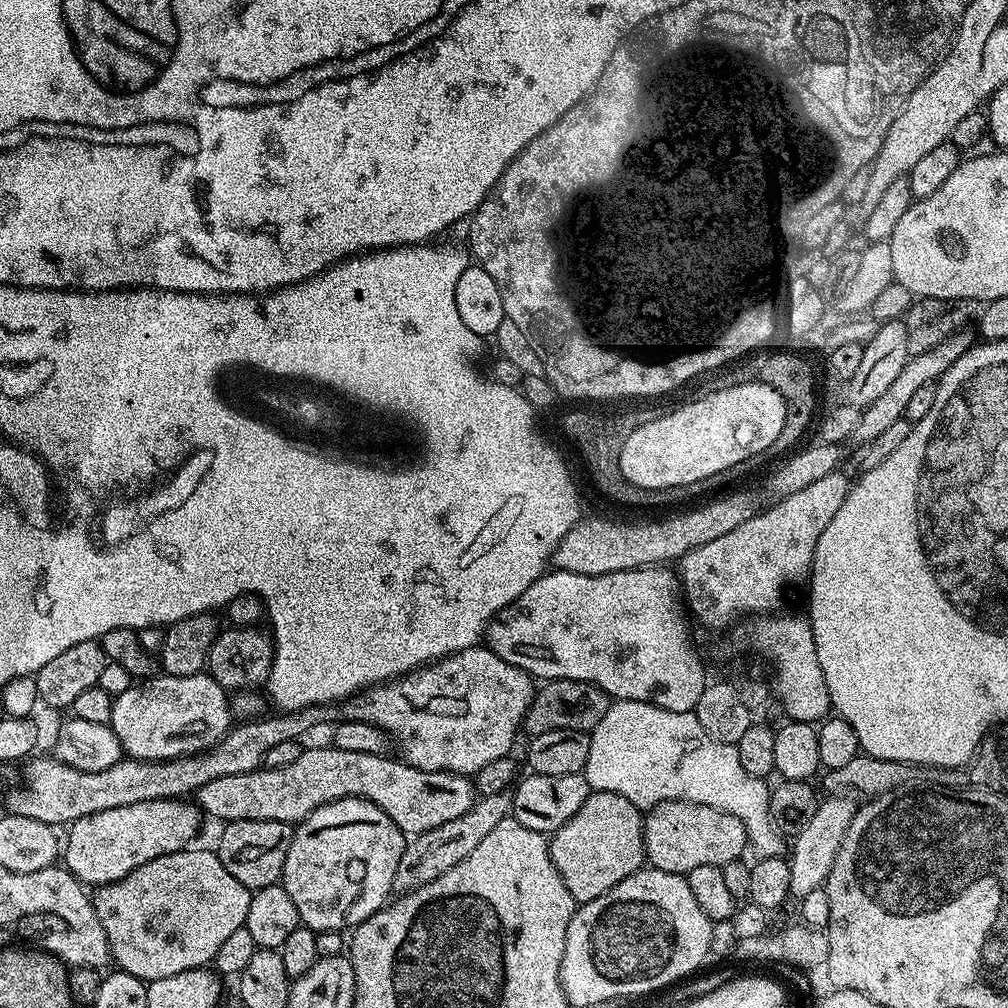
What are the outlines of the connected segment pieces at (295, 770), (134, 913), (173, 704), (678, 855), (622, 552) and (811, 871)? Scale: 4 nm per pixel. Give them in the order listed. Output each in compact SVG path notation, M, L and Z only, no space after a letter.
M335 746L328 748L305 747L295 762L281 768L265 768L263 766L250 774L230 774L230 778L214 778L214 782L206 782L194 793L195 803L205 817L213 816L221 822L234 820L257 820L258 822L280 822L297 825L301 820L320 806L326 806L342 798L358 798L377 804L384 813L406 834L413 837L423 832L434 830L443 823L452 822L466 815L473 809L478 800L478 793L473 781L457 772L431 772L404 763L403 759L391 760L391 755L353 754L351 750L342 750Z
M196 847L162 854L138 866L138 870L126 874L126 878L113 884L101 884L91 893L98 922L106 932L112 951L111 959L114 964L116 960L115 967L119 971L134 974L134 978L147 982L182 974L182 970L209 967L227 936L247 925L252 892L222 866L215 851Z
M207 671L189 676L157 674L133 683L130 690L118 694L112 701L111 727L124 748L124 756L133 760L177 760L180 756L194 756L206 752L227 736L234 724L229 693Z
M662 800L644 816L644 854L647 863L658 870L686 874L694 866L718 866L741 859L749 847L746 826L714 806L691 804L688 800Z
M740 490L709 499L693 507L696 508L693 512L668 516L661 524L619 524L616 520L581 519L569 530L566 538L562 538L551 563L566 572L601 576L622 570L664 566L669 563L667 560L679 561L690 550L706 546L706 542L714 542L714 538L722 538L722 534L730 534L730 530L742 526L742 522L756 515L758 505L755 498L748 492L736 491Z
M828 794L821 799L818 810L814 810L814 818L810 818L810 822L806 822L806 826L802 826L800 832L795 833L793 842L790 844L790 852L792 848L792 856L788 860L790 866L790 890L791 897L799 900L804 898L806 894L810 894L810 890L818 890L825 887L828 875L830 874L830 866L834 866L834 858L838 858L838 846L842 846L842 838L846 838L846 830L850 830L850 822L854 818L858 804L851 795L848 794Z

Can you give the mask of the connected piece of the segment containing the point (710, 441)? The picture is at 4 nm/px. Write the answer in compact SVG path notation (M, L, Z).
M756 381L718 390L706 398L689 399L687 403L673 412L672 409L665 411L664 416L654 422L639 426L626 439L620 454L620 473L634 486L662 490L710 478L730 466L738 466L738 462L748 460L754 454L767 452L786 422L786 402L783 401L782 394L771 386Z

